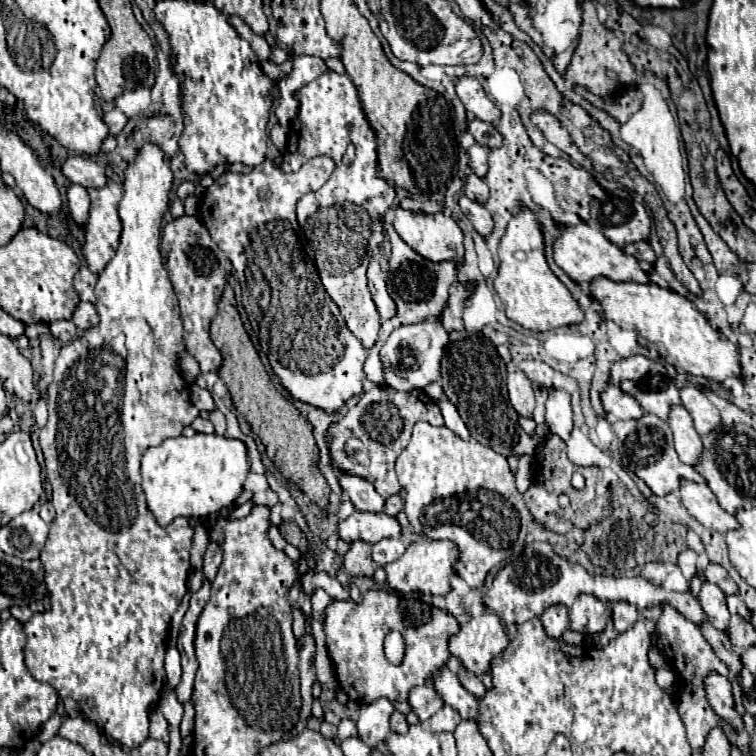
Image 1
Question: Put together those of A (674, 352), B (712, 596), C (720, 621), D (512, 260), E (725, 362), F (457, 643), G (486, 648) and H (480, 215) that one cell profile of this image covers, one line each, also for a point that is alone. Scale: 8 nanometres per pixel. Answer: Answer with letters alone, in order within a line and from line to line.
A E
B C
D
F G
H

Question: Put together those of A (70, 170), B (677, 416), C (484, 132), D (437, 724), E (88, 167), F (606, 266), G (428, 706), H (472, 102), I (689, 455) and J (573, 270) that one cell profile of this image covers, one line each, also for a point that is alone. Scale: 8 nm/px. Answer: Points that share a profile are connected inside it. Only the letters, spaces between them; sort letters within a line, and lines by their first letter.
A E
B I
C
D
F J
G
H

